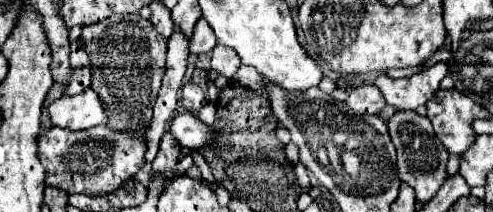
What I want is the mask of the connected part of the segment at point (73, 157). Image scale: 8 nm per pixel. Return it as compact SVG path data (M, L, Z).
M145 122L137 130L113 130L105 124L89 130L71 132L67 128L53 126L37 140L37 156L45 166L47 174L65 174L67 178L67 192L83 192L87 196L105 196L123 184L125 180L133 178L145 166L145 152L147 152L147 132L151 122Z

